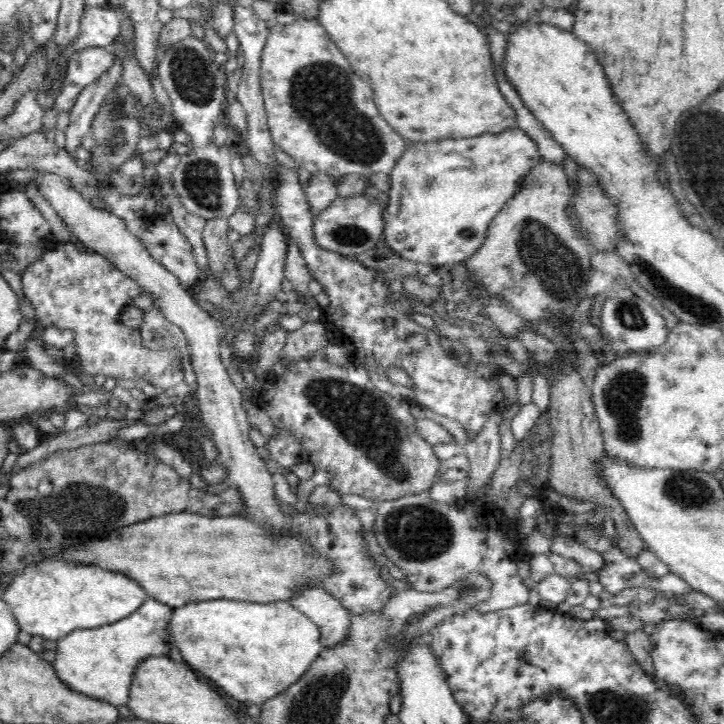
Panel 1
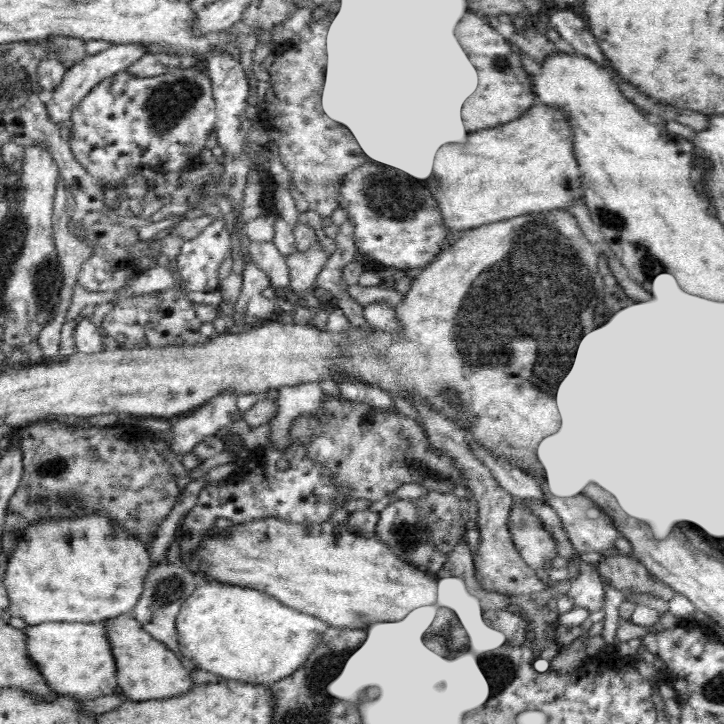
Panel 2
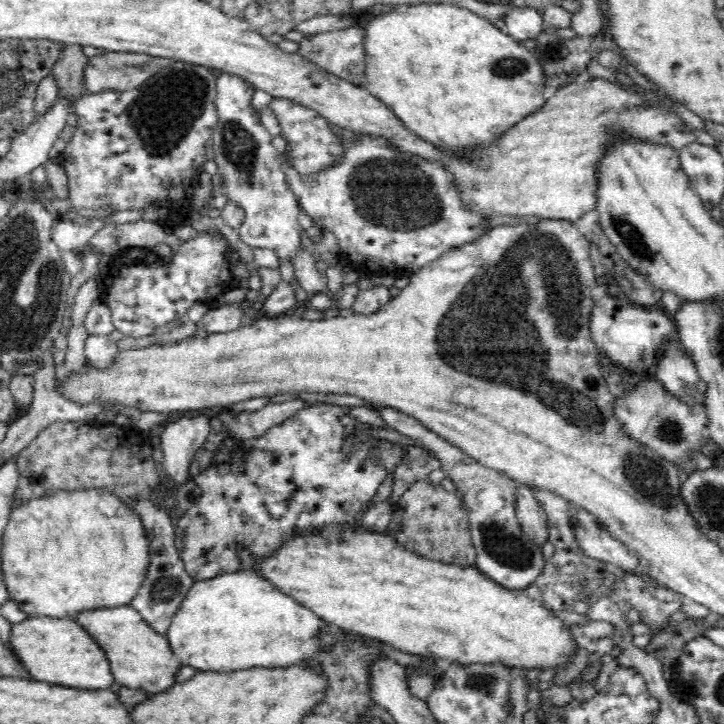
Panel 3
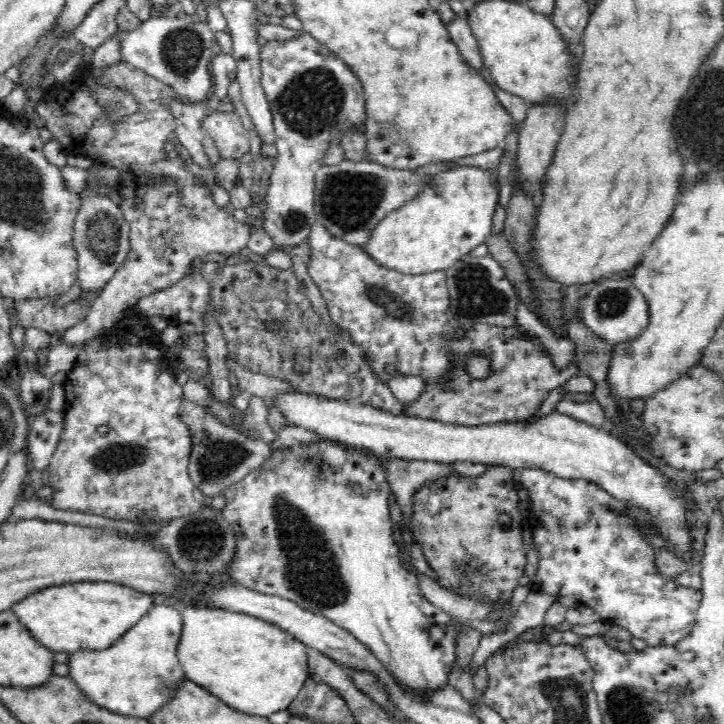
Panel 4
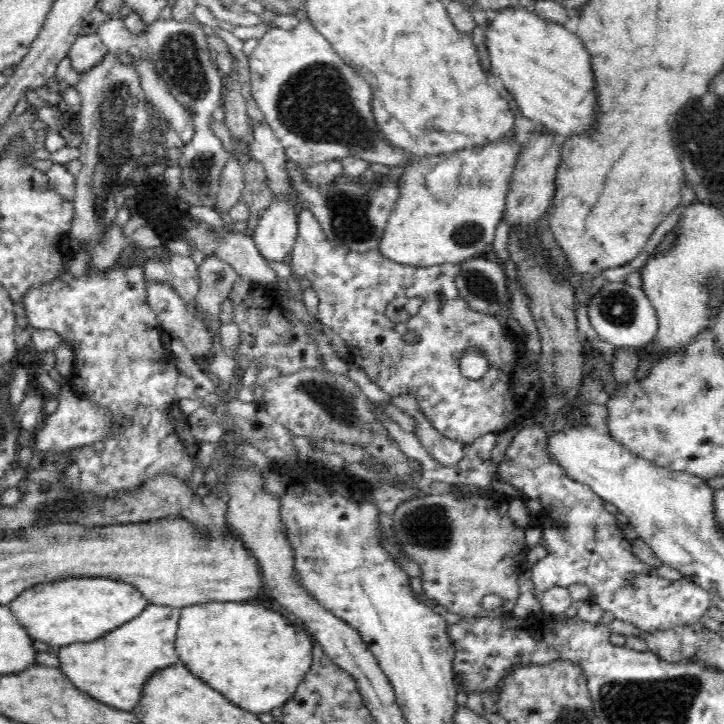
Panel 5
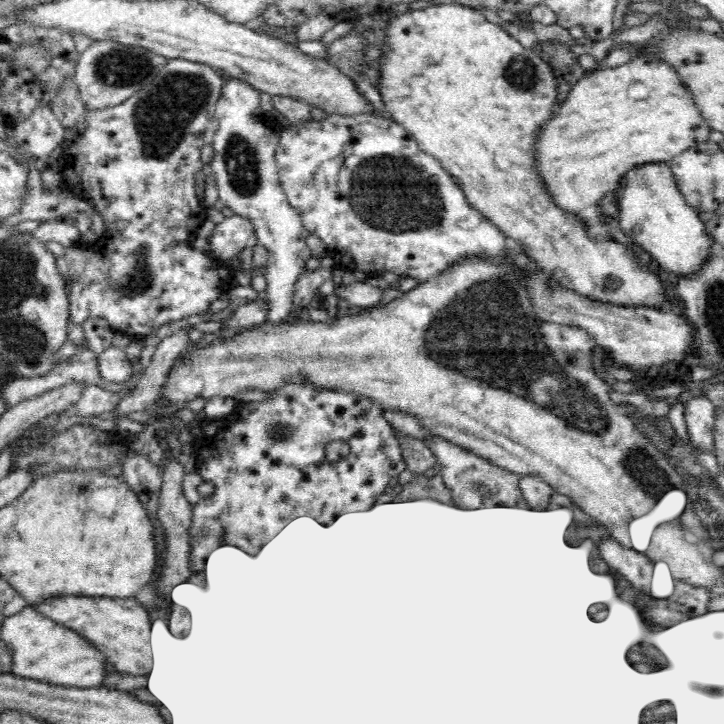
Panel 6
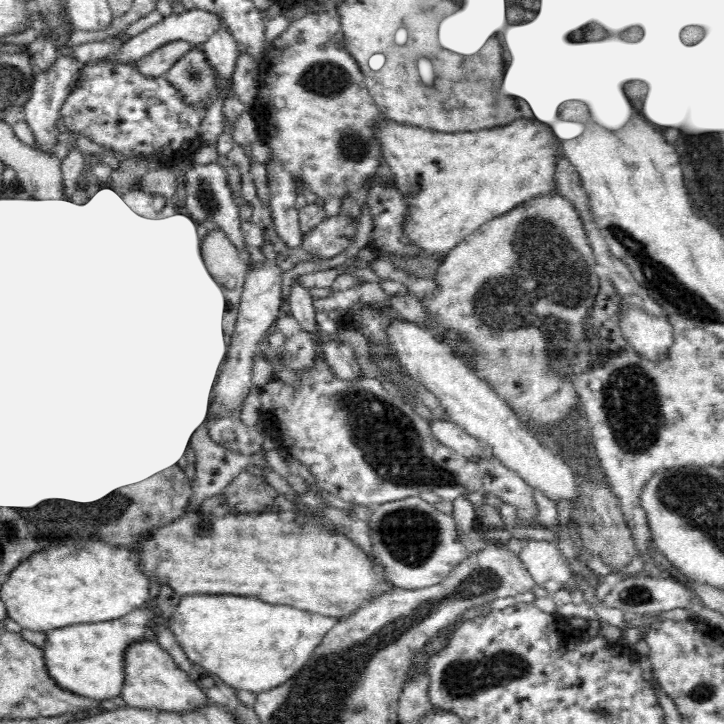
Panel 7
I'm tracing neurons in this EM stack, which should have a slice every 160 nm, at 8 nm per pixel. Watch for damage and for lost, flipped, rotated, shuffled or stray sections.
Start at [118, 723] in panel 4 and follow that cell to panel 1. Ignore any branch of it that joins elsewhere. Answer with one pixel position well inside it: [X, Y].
[21, 688]

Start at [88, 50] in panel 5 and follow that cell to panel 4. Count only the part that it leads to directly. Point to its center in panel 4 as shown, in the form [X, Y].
[101, 25]

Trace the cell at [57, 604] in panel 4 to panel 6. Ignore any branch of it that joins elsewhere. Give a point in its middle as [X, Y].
[72, 533]

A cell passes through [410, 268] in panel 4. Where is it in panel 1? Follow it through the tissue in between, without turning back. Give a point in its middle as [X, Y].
[444, 194]

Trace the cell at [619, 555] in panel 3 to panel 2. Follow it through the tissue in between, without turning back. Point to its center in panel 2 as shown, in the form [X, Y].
[589, 530]

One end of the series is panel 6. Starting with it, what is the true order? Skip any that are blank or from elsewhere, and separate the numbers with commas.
6, 3, 2, 7, 1, 5, 4

